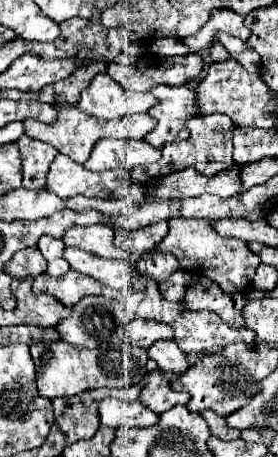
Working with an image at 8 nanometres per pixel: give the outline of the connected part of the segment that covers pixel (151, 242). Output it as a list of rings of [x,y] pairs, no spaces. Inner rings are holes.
[[[158,221],[156,225],[148,225],[148,229],[114,229],[114,243],[128,253],[146,253],[156,247],[168,233],[168,223]]]

